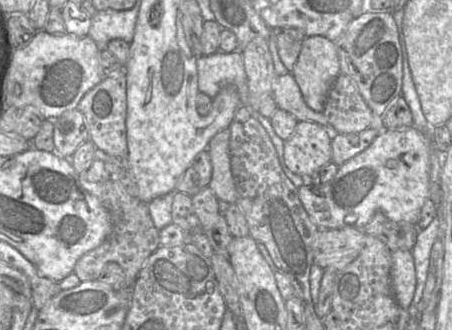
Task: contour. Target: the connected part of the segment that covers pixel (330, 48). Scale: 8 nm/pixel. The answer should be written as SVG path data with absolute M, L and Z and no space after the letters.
M321 35L306 37L291 73L305 103L322 112L328 92L341 73L335 42Z

